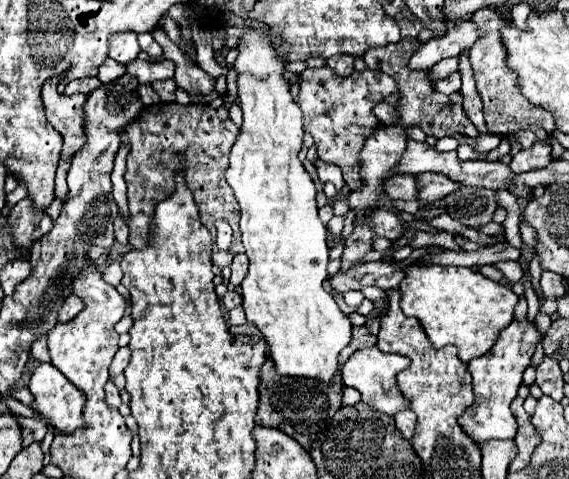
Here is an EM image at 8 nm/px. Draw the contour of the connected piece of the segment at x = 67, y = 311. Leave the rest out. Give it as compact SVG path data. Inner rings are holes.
M69 296L63 306L59 308L59 322L69 322L73 316L77 316L83 310L83 302L77 296Z

